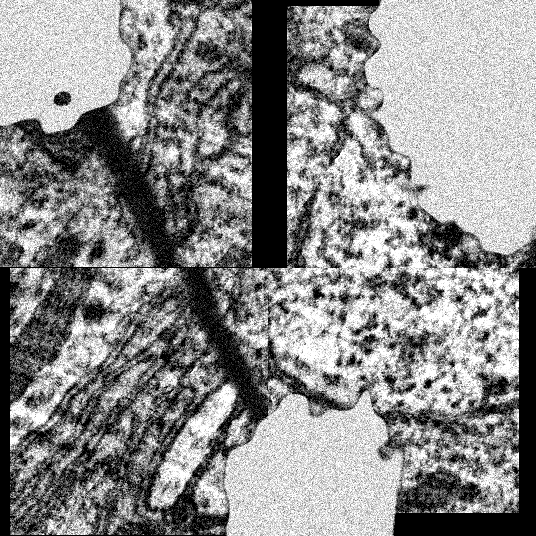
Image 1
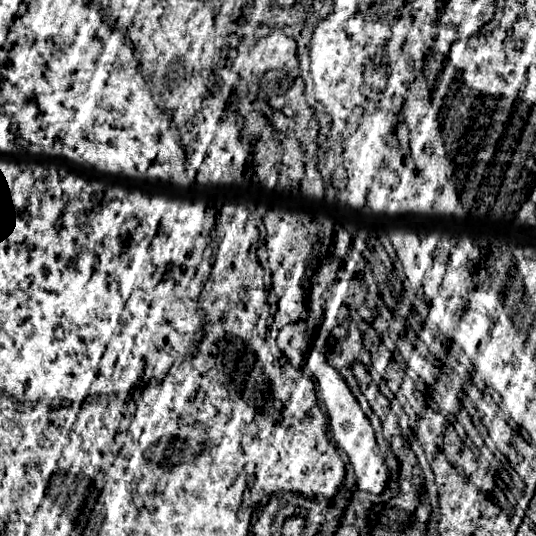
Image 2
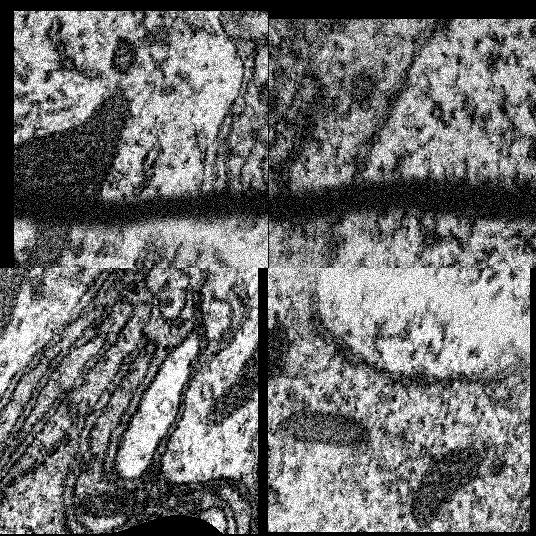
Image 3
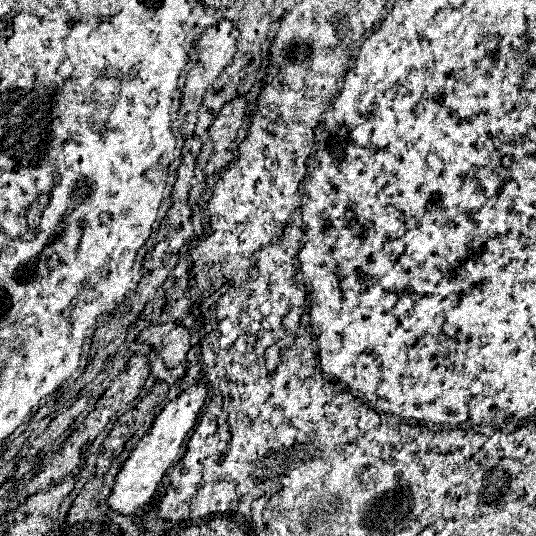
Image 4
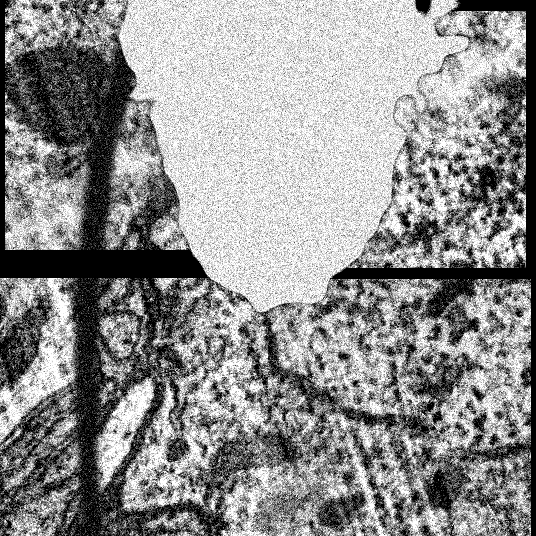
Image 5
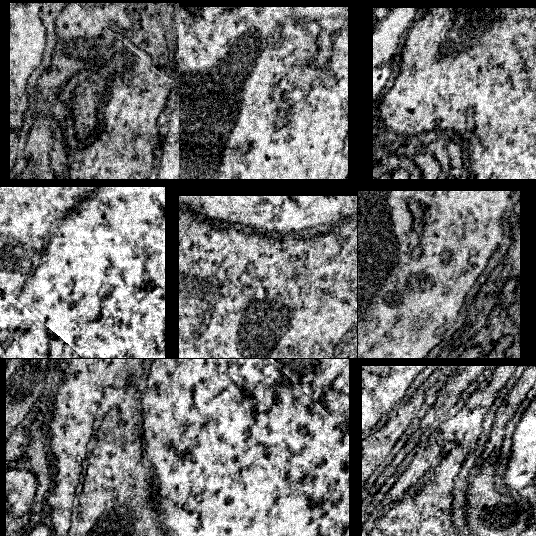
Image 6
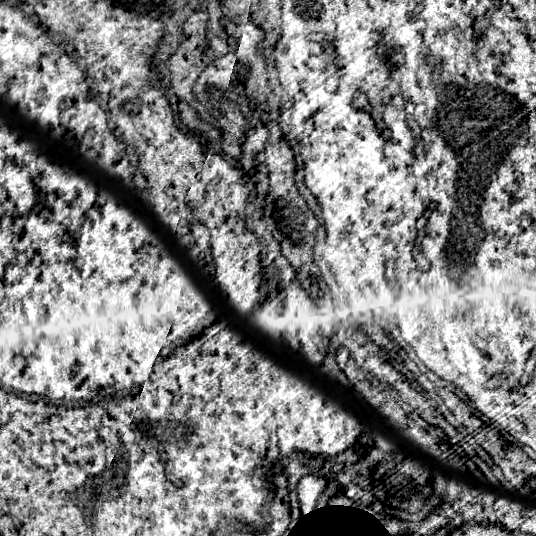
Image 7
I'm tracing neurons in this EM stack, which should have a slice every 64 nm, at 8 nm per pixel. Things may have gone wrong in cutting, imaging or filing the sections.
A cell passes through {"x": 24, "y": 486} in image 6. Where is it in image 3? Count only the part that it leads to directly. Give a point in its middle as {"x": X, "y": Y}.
{"x": 168, "y": 283}

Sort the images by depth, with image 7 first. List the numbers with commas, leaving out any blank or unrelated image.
7, 6, 2, 3, 1, 5, 4

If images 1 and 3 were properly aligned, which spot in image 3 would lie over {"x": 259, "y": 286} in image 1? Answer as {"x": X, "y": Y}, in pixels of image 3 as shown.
{"x": 299, "y": 254}

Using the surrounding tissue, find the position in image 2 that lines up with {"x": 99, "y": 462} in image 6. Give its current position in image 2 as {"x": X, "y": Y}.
{"x": 249, "y": 275}

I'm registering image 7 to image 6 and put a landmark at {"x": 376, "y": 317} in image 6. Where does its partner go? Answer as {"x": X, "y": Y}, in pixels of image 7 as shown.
{"x": 487, "y": 322}

